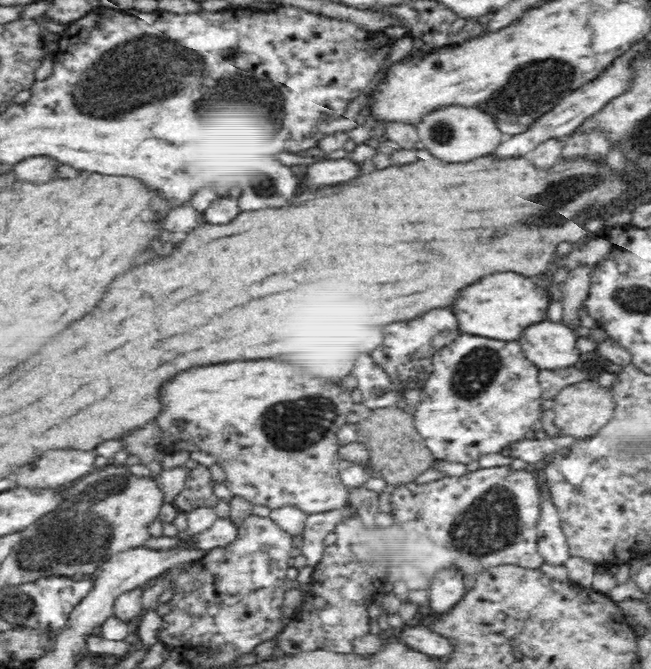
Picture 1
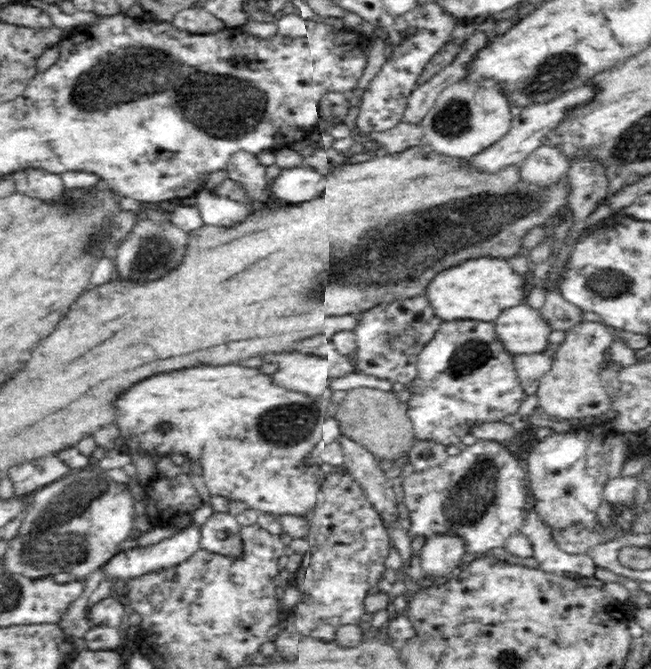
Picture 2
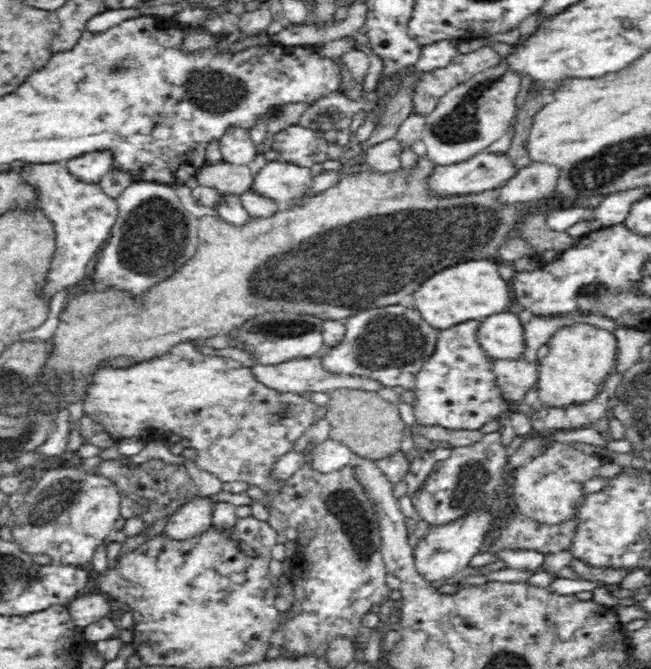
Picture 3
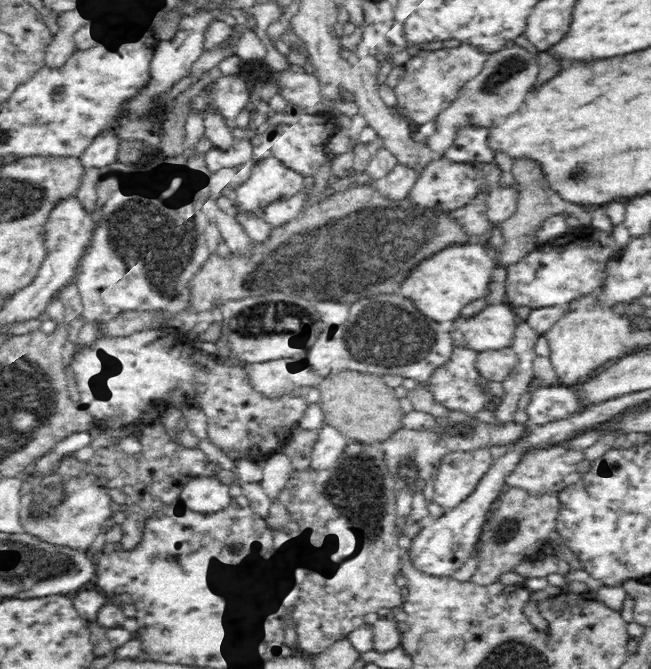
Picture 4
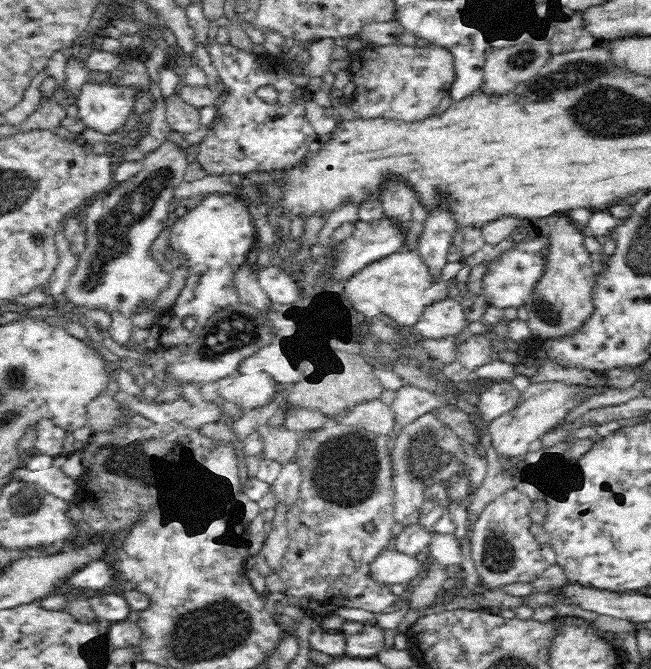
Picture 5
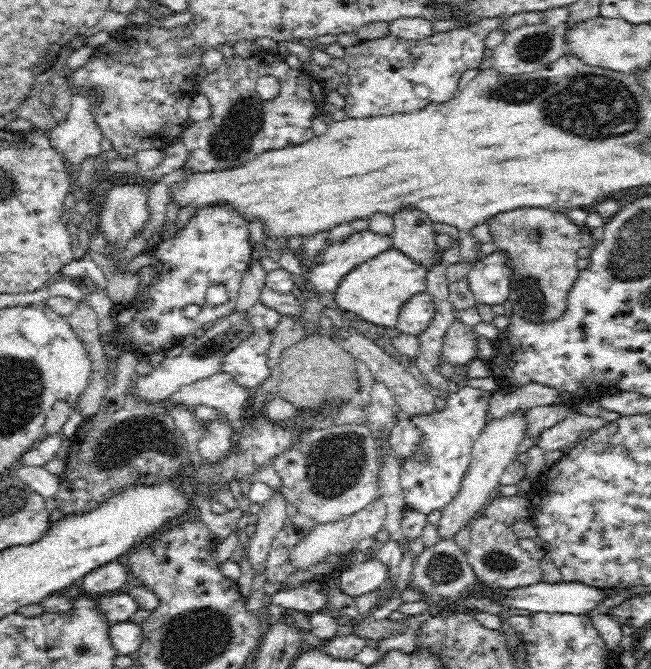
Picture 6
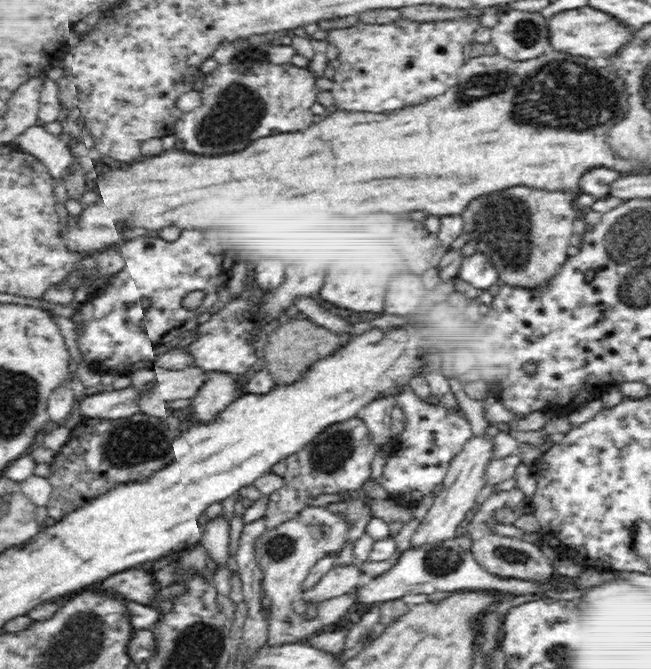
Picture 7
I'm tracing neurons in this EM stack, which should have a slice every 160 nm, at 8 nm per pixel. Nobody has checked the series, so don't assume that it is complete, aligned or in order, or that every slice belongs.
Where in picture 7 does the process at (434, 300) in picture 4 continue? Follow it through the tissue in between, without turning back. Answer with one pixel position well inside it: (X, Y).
(359, 281)

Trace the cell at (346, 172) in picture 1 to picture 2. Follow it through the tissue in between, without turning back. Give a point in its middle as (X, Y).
(304, 183)

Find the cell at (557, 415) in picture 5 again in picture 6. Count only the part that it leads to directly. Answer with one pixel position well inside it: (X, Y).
(495, 450)

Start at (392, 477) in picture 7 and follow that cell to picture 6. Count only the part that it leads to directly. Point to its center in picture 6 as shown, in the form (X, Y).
(430, 485)

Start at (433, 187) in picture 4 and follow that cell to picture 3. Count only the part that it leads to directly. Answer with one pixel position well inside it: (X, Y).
(490, 170)

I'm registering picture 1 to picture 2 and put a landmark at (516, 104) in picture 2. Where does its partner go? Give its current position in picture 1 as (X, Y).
(507, 108)

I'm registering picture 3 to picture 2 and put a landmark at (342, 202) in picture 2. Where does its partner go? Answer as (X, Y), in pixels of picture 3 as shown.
(342, 210)

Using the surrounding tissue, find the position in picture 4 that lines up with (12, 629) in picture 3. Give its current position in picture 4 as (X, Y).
(20, 623)

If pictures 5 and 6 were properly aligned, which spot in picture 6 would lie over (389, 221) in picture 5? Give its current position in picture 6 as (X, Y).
(396, 218)

